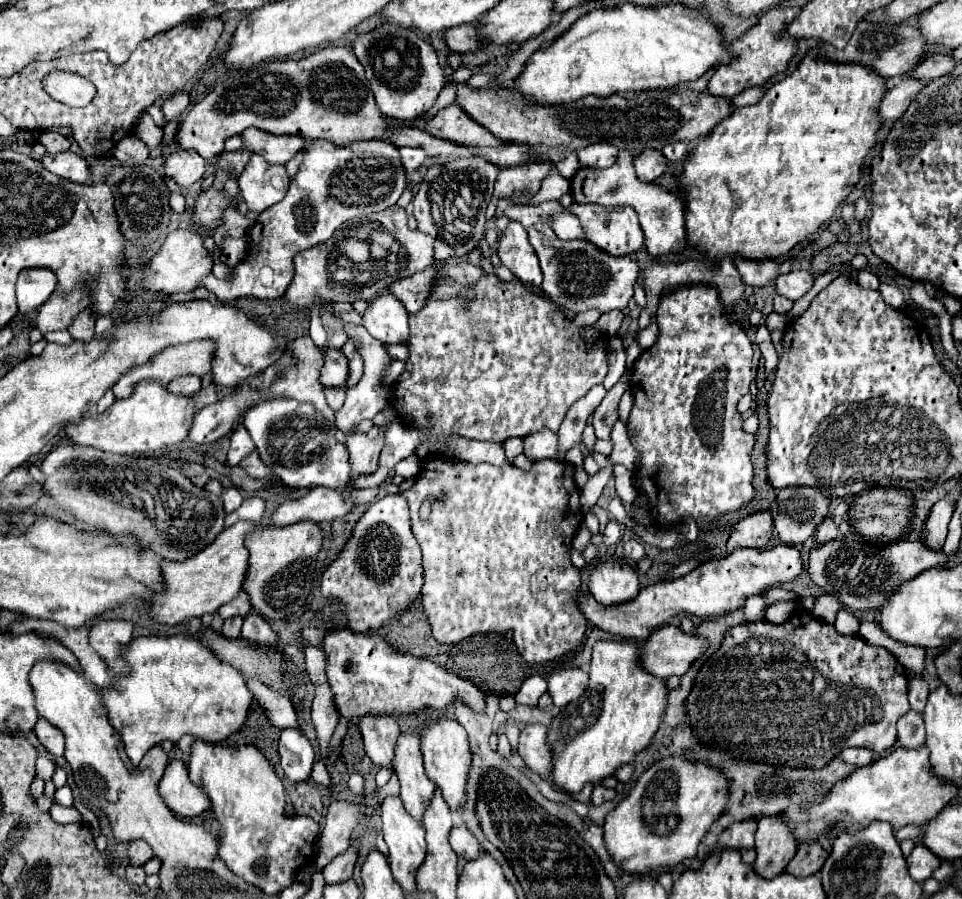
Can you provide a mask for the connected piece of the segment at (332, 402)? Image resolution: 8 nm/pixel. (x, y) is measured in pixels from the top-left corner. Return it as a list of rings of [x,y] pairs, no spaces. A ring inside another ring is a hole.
[[[325,386],[325,398],[329,402],[329,406],[337,412],[341,406],[343,406],[343,400],[345,400],[345,388],[329,388]]]

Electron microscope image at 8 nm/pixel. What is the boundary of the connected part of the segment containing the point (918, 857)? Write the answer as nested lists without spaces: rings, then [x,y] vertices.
[[[917,844],[911,852],[911,856],[907,858],[907,866],[909,866],[911,878],[917,882],[923,882],[923,880],[931,878],[931,874],[937,870],[937,866],[941,866],[941,858],[933,856],[933,852],[929,852],[929,848],[923,848],[921,844]]]

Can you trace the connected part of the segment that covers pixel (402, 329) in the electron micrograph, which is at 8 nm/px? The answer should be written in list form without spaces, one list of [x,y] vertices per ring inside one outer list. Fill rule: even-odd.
[[[383,294],[369,302],[363,326],[381,342],[401,344],[409,338],[409,314],[393,294]]]

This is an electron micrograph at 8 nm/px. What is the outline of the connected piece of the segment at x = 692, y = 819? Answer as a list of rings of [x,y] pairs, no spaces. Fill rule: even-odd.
[[[669,756],[655,762],[647,768],[631,792],[617,804],[617,808],[607,816],[605,822],[605,844],[611,858],[617,864],[623,864],[629,872],[641,874],[653,866],[675,866],[685,858],[697,856],[697,846],[707,834],[709,826],[725,814],[725,804],[729,798],[729,782],[727,776],[703,762],[691,762],[681,756]],[[657,798],[673,798],[675,812],[679,814],[679,822],[673,832],[661,836],[655,830],[655,812],[651,806],[645,804],[647,800],[657,802]]]

